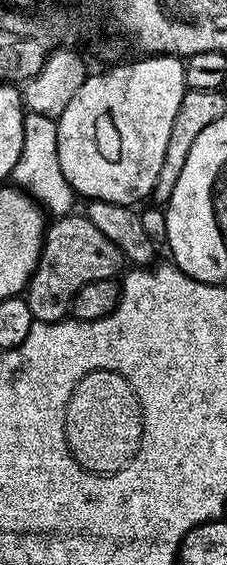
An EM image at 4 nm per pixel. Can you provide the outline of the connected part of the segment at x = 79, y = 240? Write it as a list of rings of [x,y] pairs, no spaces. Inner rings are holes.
[[[72,212],[58,217],[48,223],[45,231],[45,245],[41,247],[41,255],[37,261],[35,272],[31,276],[29,285],[24,291],[25,303],[31,308],[34,319],[39,322],[60,322],[68,319],[71,314],[73,297],[83,288],[83,284],[91,284],[91,280],[107,280],[117,278],[122,273],[123,259],[121,250],[84,213]]]

